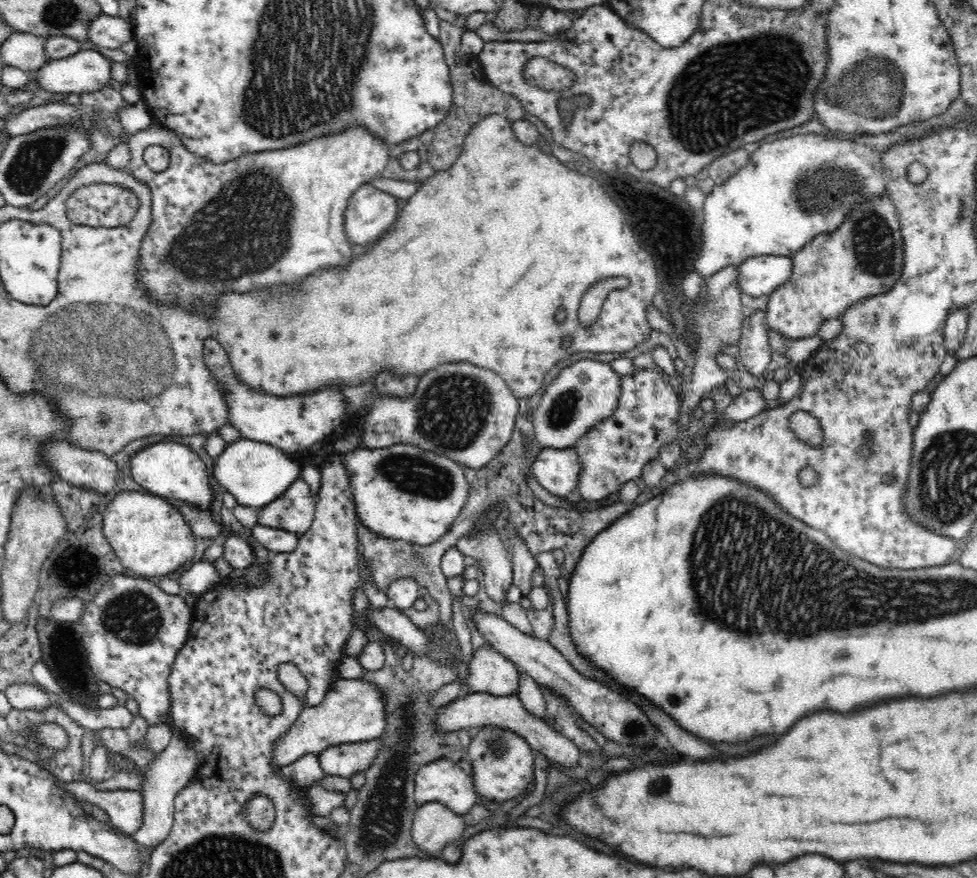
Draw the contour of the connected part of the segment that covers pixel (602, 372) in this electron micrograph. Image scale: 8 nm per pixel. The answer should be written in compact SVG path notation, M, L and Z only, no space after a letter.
M582 359L562 368L544 390L532 412L534 438L538 446L542 449L567 449L574 446L586 430L613 414L618 406L620 388L620 375L608 363Z

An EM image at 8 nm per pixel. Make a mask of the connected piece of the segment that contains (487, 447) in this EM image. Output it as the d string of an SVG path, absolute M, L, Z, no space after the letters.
M472 363L443 364L422 376L412 396L405 399L375 396L354 450L386 448L392 444L414 444L422 450L448 457L466 467L482 468L510 440L517 408L517 396L514 396L512 389L508 388L496 372Z

